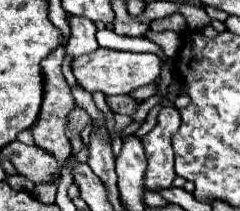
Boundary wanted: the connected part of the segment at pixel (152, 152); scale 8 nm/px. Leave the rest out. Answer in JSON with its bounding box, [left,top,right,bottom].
[144,106,180,192]

